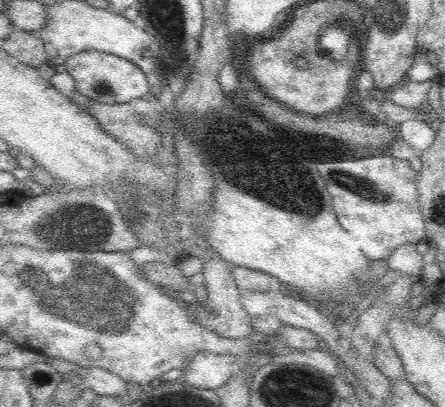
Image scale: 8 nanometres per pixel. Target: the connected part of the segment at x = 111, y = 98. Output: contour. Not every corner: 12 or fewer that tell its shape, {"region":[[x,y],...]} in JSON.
{"region":[[108,52],[66,60],[76,94],[132,104],[148,90],[134,62]]}

